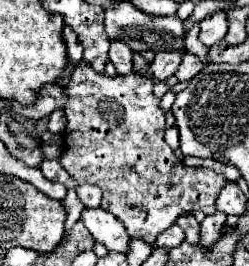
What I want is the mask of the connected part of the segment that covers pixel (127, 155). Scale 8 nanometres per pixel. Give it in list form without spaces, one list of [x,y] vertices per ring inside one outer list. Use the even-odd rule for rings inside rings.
[[[81,61],[65,91],[69,103],[63,109],[67,129],[63,133],[65,147],[61,157],[65,161],[61,165],[78,185],[99,185],[101,209],[119,217],[131,239],[153,245],[157,235],[171,227],[179,215],[195,211],[211,215],[216,211],[215,200],[225,177],[207,167],[187,167],[165,143],[165,113],[153,95],[149,75],[107,77],[95,73],[87,61]],[[173,177],[179,177],[175,185]]]

